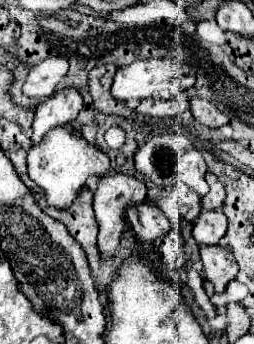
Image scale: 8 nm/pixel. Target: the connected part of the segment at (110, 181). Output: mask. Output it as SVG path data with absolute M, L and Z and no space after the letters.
M110 172L98 178L98 186L94 192L94 212L96 212L96 220L100 224L100 234L98 234L98 248L102 252L102 256L110 256L116 252L122 230L124 230L124 218L126 218L126 206L130 202L140 204L146 198L146 184L134 176L128 174L118 174L118 172Z

